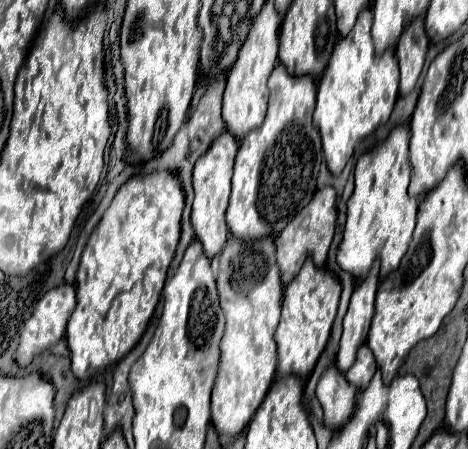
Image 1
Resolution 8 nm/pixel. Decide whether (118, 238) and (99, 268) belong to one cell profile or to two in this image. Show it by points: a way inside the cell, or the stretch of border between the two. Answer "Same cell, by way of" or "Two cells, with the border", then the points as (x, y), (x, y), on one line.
Same cell, by way of (110, 256)

